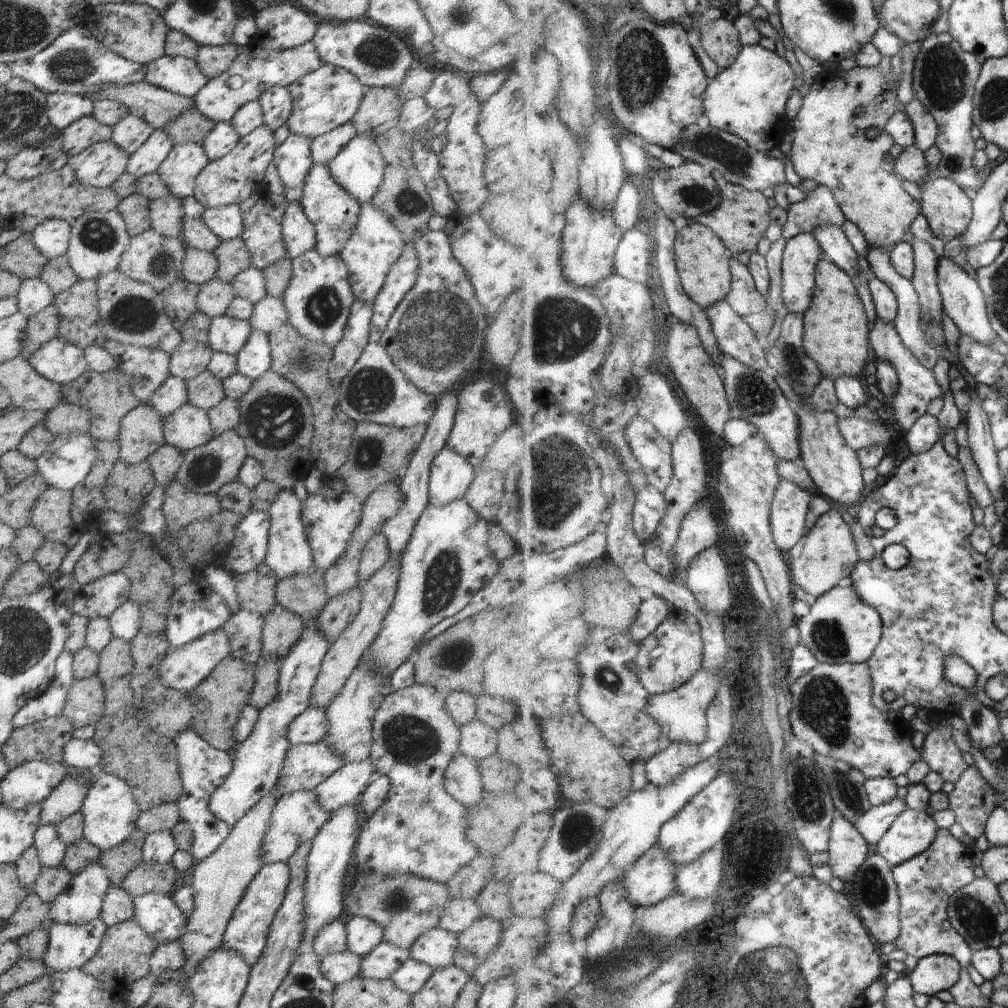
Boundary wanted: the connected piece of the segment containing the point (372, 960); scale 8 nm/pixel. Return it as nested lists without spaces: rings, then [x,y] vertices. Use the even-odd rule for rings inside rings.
[[[381,942],[368,954],[362,957],[358,978],[390,979],[391,974],[408,960],[409,949],[398,948],[394,944]]]

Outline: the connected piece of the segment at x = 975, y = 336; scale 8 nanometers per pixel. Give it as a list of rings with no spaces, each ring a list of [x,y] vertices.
[[[941,256],[939,264],[939,284],[944,300],[945,313],[951,317],[955,324],[960,328],[963,336],[970,336],[972,340],[994,348],[998,333],[994,330],[990,316],[988,314],[988,302],[982,288],[980,288],[979,280],[975,280],[964,270],[964,267],[959,266],[958,261],[944,258]]]

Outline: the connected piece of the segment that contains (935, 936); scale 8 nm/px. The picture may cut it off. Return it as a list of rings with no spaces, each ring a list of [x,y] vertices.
[[[940,829],[939,837],[930,850],[911,861],[894,867],[902,900],[903,933],[897,948],[919,959],[933,954],[952,955],[960,961],[963,970],[973,965],[975,950],[967,939],[952,924],[948,909],[952,896],[965,886],[972,884],[978,877],[972,860],[972,846],[958,840],[948,829]]]

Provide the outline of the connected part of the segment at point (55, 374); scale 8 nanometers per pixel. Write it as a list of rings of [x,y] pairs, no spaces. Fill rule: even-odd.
[[[57,335],[28,356],[27,361],[39,375],[59,385],[78,380],[90,369],[83,350]]]

